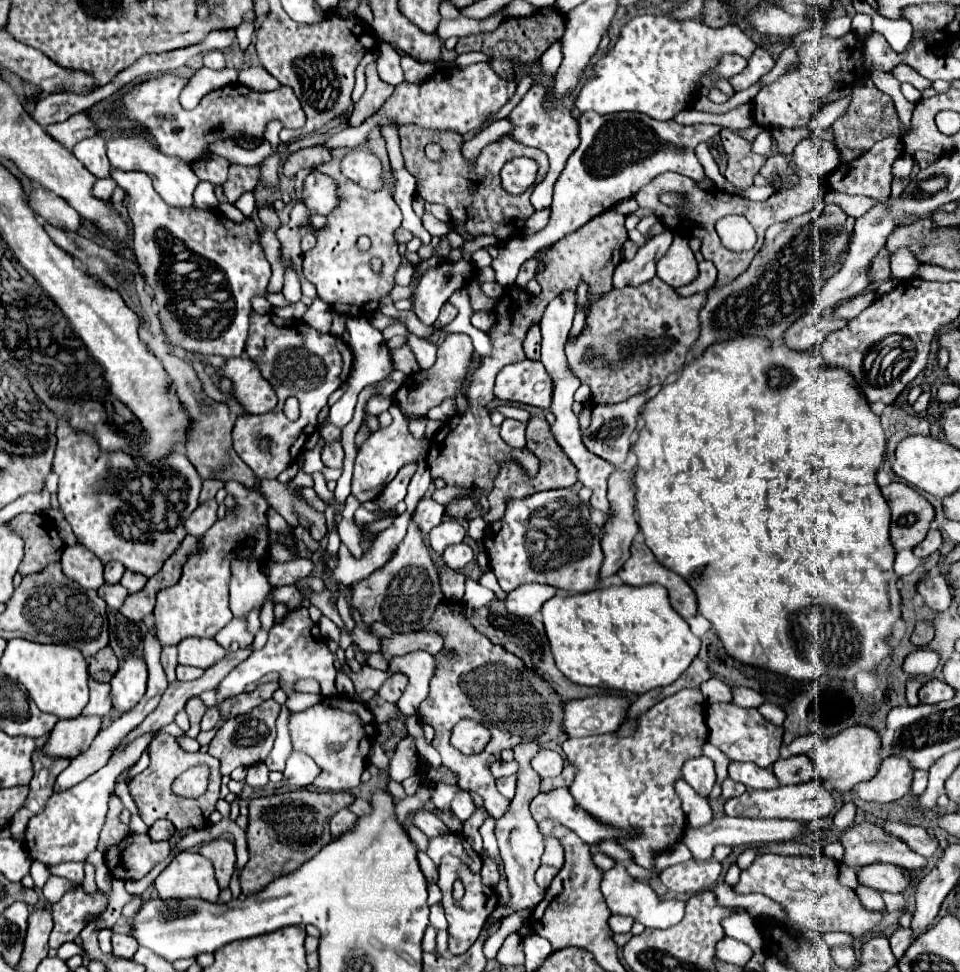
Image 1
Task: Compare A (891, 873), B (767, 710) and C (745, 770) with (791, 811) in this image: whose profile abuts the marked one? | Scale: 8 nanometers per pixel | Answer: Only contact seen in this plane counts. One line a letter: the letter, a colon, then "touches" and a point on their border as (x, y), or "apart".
A: apart
B: apart
C: touches (762, 789)

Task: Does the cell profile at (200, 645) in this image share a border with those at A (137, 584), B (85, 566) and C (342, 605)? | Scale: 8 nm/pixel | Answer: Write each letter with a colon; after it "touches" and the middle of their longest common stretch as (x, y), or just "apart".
A: apart
B: apart
C: apart

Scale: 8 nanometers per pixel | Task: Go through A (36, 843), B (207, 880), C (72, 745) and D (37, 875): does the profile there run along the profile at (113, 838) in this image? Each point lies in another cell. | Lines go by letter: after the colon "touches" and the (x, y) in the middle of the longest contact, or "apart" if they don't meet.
A: touches (104, 822)
B: apart
C: apart
D: apart

